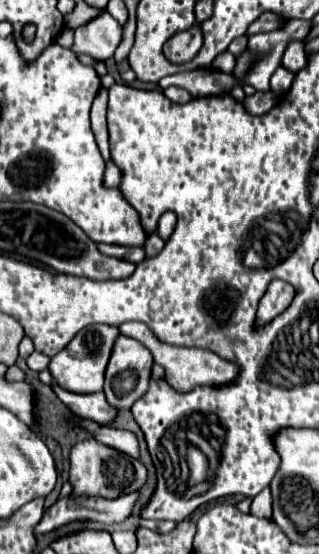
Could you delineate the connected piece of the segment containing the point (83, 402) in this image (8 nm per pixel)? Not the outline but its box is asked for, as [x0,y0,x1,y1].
[51,383,117,425]

